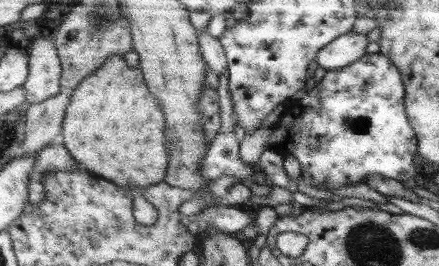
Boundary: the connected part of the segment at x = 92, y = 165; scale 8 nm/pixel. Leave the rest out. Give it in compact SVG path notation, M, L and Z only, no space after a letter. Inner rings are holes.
M115 53L71 90L60 141L84 168L120 188L145 189L163 182L167 170L165 119L162 104L149 92L141 68L131 67Z

